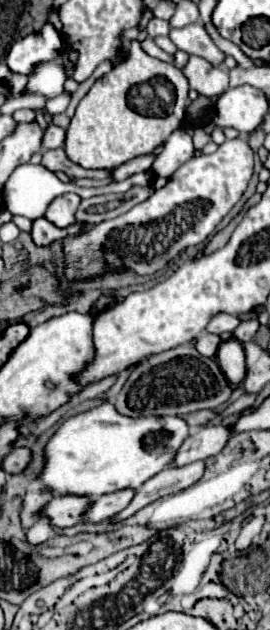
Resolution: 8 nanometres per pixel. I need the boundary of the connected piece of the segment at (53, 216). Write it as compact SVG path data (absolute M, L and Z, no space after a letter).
M77 194L59 196L49 204L45 218L49 222L53 222L57 228L67 228L67 226L75 224L75 212L79 208L79 202L81 202L81 198Z

